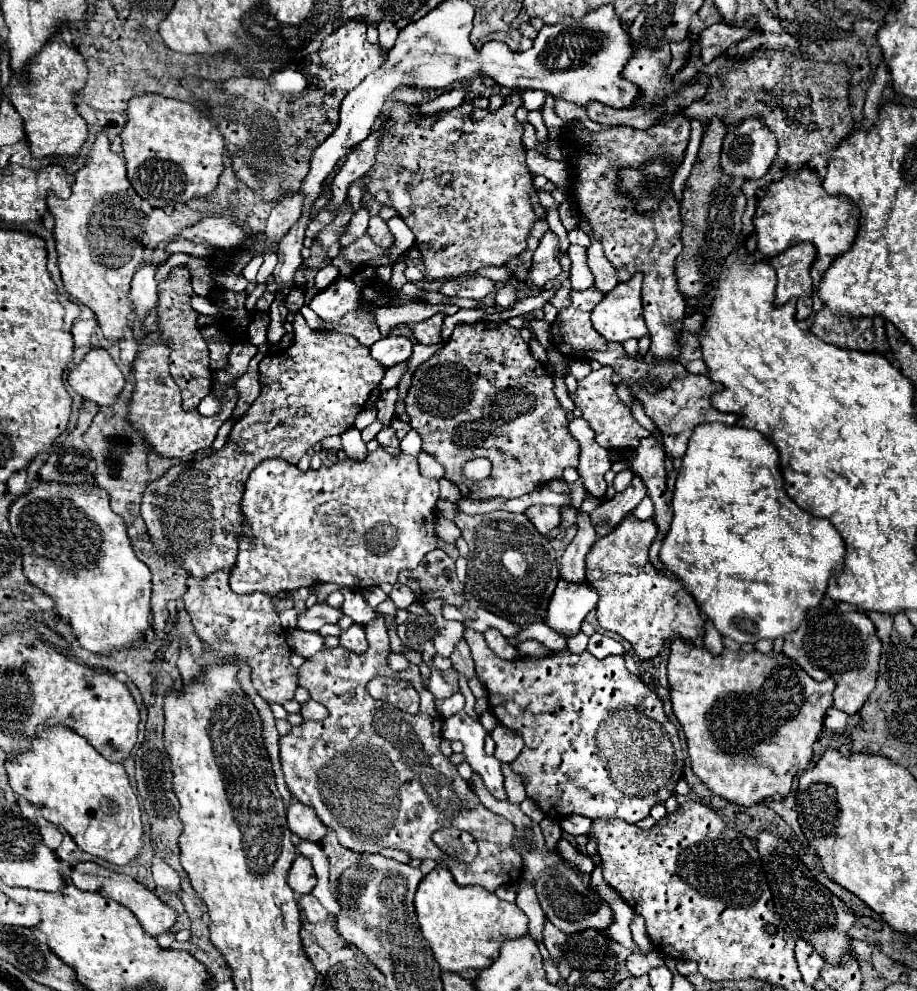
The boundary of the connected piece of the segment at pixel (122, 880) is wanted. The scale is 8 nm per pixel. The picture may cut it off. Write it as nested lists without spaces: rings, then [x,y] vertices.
[[[80,862],[80,864],[76,864],[76,866],[72,868],[70,878],[72,878],[72,882],[74,882],[80,890],[96,892],[96,894],[100,894],[100,896],[104,896],[104,898],[112,898],[112,900],[116,900],[118,904],[130,908],[132,914],[138,918],[140,926],[144,928],[144,932],[150,934],[150,936],[154,936],[154,938],[156,938],[158,934],[166,932],[166,930],[176,922],[176,912],[174,912],[168,904],[164,904],[152,890],[148,890],[144,884],[136,882],[134,878],[130,878],[130,876],[126,876],[126,874],[116,874],[116,872],[104,868],[104,866],[96,864],[96,862]]]

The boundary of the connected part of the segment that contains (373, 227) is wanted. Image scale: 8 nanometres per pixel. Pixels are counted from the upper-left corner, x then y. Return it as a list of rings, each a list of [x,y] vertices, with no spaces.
[[[370,216],[370,226],[368,226],[368,236],[382,248],[388,248],[394,242],[394,236],[390,234],[386,222],[380,216]]]

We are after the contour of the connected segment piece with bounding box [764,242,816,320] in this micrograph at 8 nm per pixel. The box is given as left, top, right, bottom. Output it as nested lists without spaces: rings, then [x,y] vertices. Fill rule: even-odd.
[[[796,244],[786,252],[766,258],[778,276],[774,306],[782,306],[788,300],[796,298],[796,320],[806,320],[812,312],[812,278],[810,266],[816,258],[812,244]]]

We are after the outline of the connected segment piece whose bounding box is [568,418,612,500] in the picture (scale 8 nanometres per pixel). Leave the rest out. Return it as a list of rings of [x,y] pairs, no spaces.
[[[584,418],[570,420],[568,428],[572,438],[580,444],[578,474],[584,478],[586,492],[602,500],[607,490],[604,475],[612,465],[609,451],[596,444],[596,438],[594,438],[596,434],[592,432],[592,428],[588,428],[588,422]]]

